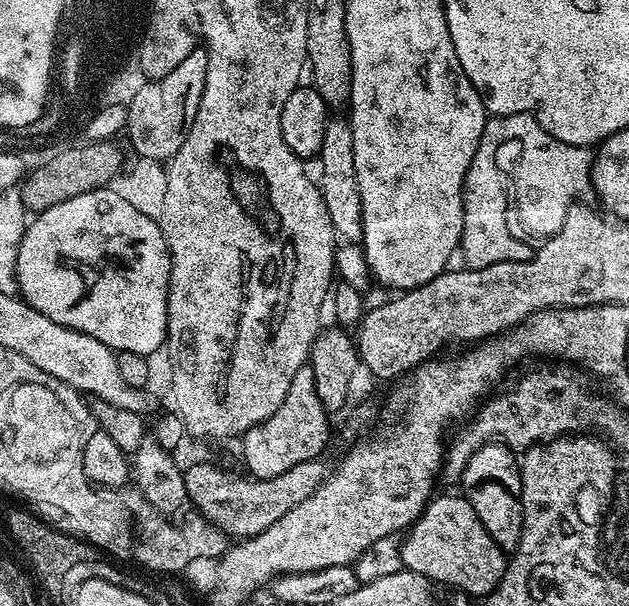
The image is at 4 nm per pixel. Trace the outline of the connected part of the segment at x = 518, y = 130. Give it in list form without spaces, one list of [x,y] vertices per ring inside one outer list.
[[[516,113],[515,115],[493,115],[483,127],[479,147],[471,159],[471,167],[465,176],[463,199],[463,231],[459,246],[460,256],[465,256],[464,264],[470,269],[487,267],[491,263],[504,261],[528,261],[530,250],[521,249],[521,241],[509,234],[509,221],[505,218],[505,208],[509,205],[509,185],[513,188],[513,205],[517,208],[517,217],[529,233],[542,233],[548,239],[557,233],[567,219],[567,211],[578,199],[594,196],[593,180],[589,172],[593,170],[593,153],[584,145],[572,145],[555,139],[537,122],[533,113]]]

